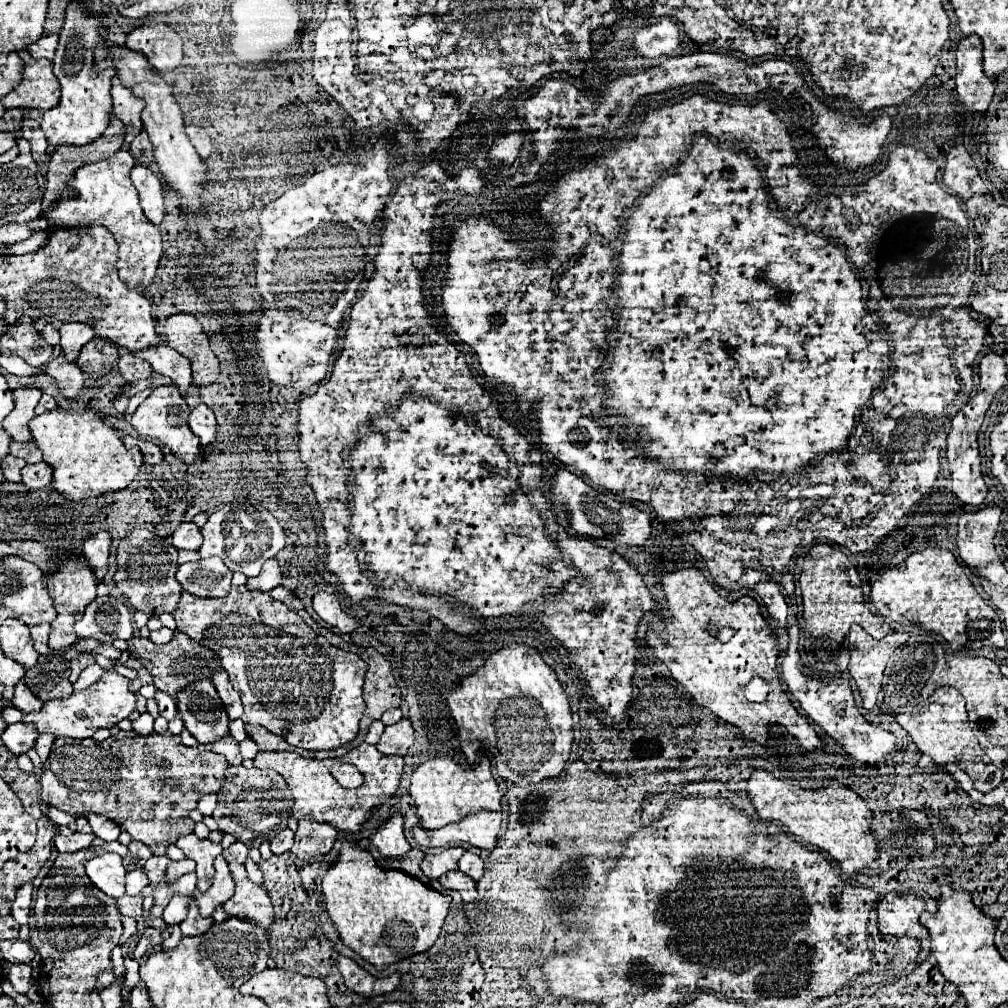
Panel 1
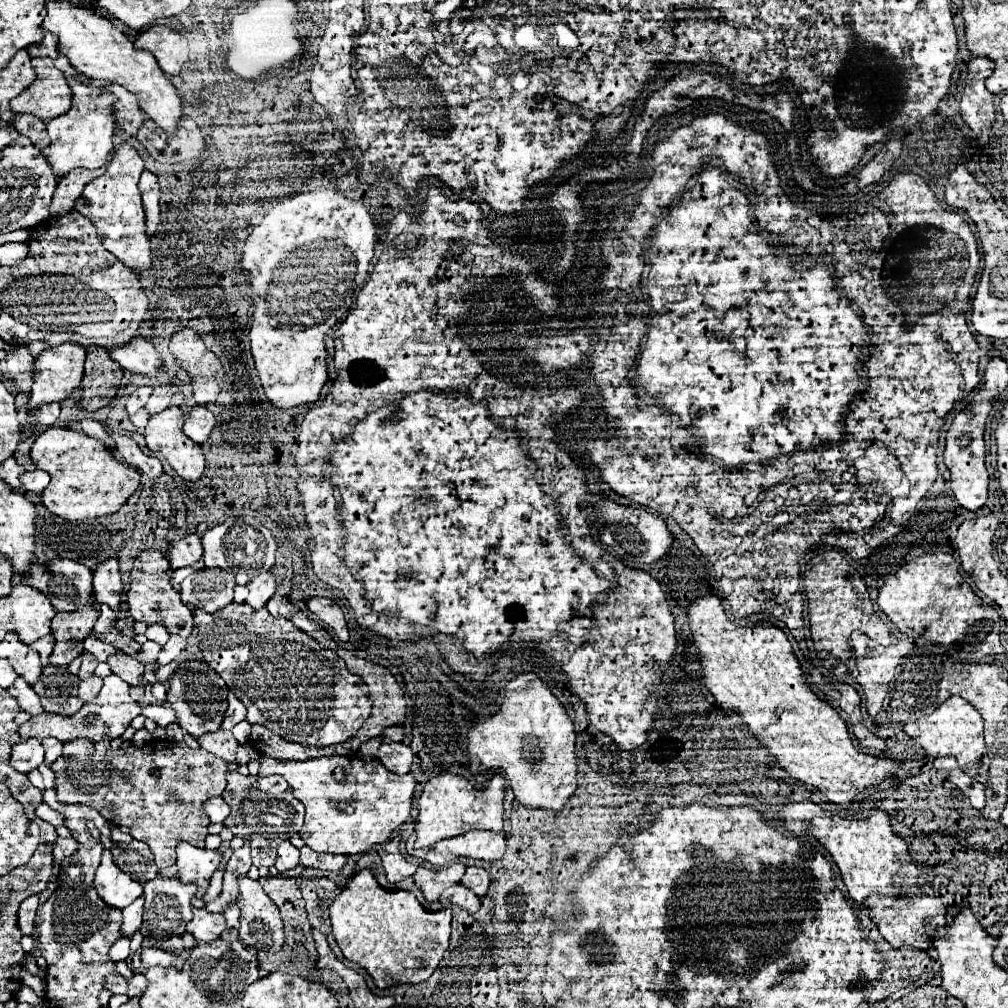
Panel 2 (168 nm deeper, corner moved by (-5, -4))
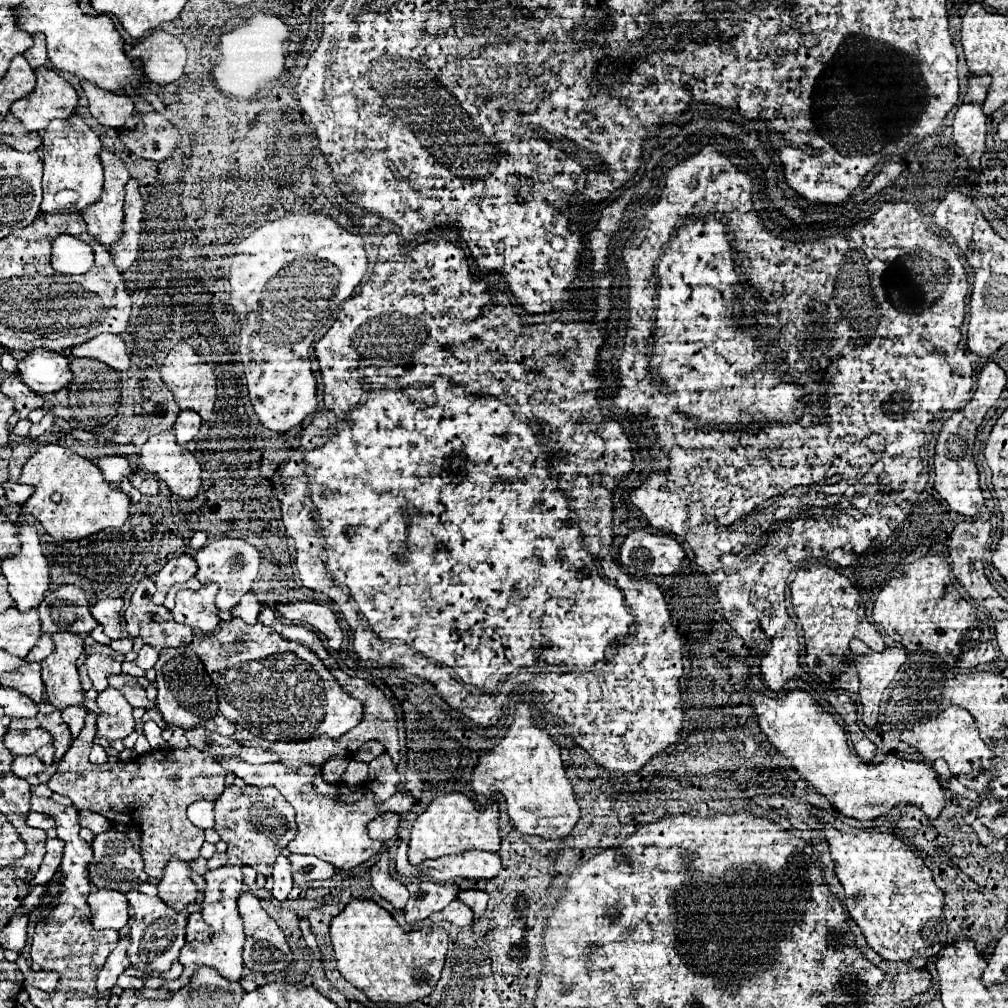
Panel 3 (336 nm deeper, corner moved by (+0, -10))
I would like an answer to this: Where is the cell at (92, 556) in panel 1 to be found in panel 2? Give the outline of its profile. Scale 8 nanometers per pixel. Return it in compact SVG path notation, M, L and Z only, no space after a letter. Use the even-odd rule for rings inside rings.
M106 558L94 570L94 598L100 604L108 604L112 610L120 608L122 580L118 572L118 558Z

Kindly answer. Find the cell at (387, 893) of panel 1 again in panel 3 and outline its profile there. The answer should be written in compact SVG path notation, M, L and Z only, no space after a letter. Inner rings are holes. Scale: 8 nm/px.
M353 900L331 922L331 944L337 970L355 988L363 990L373 1002L411 1004L429 996L441 976L447 932L443 928L423 928L405 932L393 916L373 900Z

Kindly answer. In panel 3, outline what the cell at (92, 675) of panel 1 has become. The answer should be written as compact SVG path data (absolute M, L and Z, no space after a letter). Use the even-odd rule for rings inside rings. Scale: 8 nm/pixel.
M69 706L61 712L63 716L63 722L69 726L71 730L71 738L75 738L81 728L83 728L83 720L85 720L85 708L83 706Z

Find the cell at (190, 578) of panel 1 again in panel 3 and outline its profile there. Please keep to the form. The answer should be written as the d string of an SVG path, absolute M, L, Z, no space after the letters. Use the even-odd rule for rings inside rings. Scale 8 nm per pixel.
M207 584L201 590L181 590L175 598L173 618L179 624L191 626L195 630L213 632L219 624L217 608L215 608L215 594L217 584Z

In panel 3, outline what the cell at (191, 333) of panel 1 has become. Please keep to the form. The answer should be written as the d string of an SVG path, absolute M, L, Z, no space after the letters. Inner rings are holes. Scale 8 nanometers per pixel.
M177 344L175 350L171 350L161 366L161 380L165 386L173 392L173 398L181 410L193 410L197 412L203 420L209 420L213 414L217 390L215 390L215 374L213 368L205 362L201 362L199 354L187 346L187 344Z

